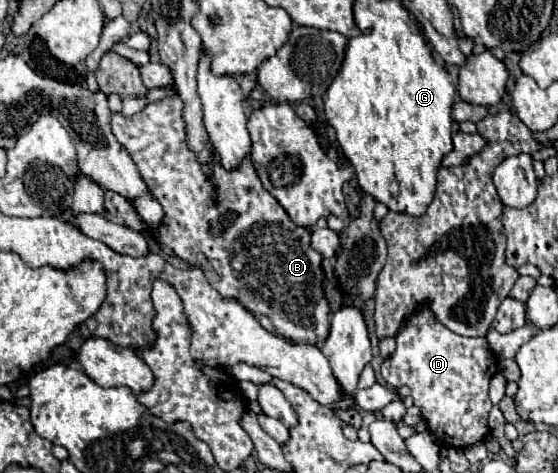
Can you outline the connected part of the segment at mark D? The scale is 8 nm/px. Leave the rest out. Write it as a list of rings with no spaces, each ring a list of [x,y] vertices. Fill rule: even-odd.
[[[427,309],[409,317],[409,325],[397,335],[395,353],[383,361],[381,375],[391,387],[407,385],[415,405],[421,409],[429,431],[443,447],[469,447],[489,433],[487,415],[491,411],[489,381],[497,373],[497,359],[487,339],[467,339],[449,333],[433,321]]]

